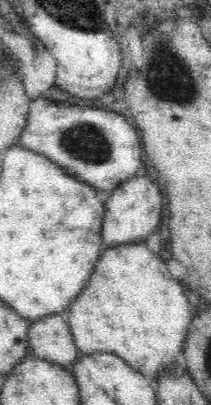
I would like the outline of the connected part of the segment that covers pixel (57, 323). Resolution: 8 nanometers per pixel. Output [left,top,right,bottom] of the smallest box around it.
[28,313,79,370]

